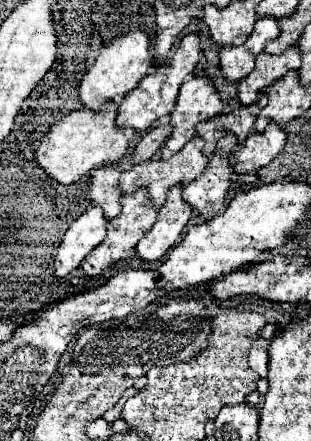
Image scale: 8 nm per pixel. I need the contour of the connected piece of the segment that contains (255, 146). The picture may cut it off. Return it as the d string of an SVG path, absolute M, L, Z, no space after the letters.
M269 123L263 133L253 131L253 133L239 145L241 149L235 151L235 155L233 155L233 157L235 157L235 159L233 159L235 171L237 171L237 173L249 173L249 171L253 171L253 169L265 167L265 165L271 163L273 157L285 147L285 139L287 139L287 135L285 135L285 131L279 127L279 123Z

